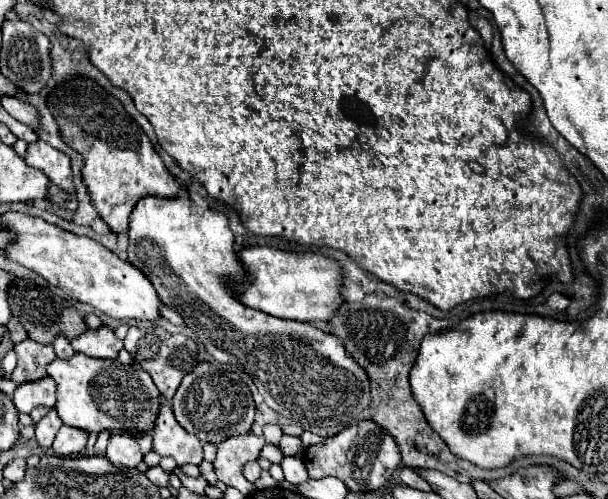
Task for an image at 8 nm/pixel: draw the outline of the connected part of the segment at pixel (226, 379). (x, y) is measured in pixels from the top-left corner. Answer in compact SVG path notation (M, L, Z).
M209 362L197 364L195 370L183 378L171 404L177 422L187 432L195 434L203 444L207 442L219 444L231 436L241 436L251 432L257 412L251 390L241 380L241 376L235 370L223 370Z

